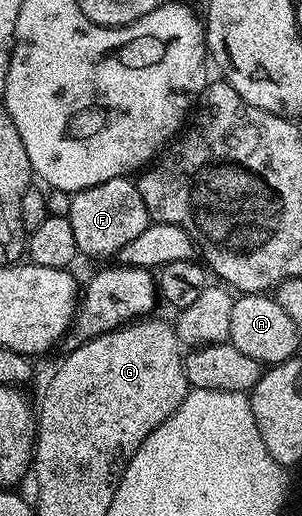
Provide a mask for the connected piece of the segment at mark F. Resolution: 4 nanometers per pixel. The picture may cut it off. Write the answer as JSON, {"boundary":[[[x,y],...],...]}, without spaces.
{"boundary":[[[129,177],[107,179],[107,183],[99,183],[74,193],[68,219],[71,231],[75,231],[78,254],[109,258],[126,243],[131,243],[131,239],[137,238],[151,223],[141,193]]]}

